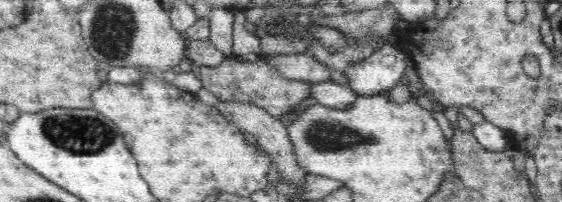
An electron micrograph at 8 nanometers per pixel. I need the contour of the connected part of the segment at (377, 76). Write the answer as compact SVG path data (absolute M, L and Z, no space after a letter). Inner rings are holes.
M387 45L342 73L350 79L346 86L358 97L386 94L389 88L406 84L407 57L395 45Z

